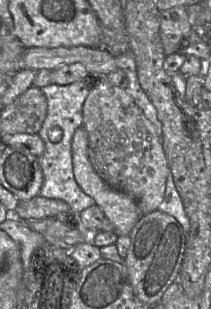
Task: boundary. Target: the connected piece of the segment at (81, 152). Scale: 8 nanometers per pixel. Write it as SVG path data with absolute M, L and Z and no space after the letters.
M81 126L77 128L72 139L72 163L75 180L81 190L94 199L96 205L101 208L105 217L113 224L117 236L129 236L134 226L142 215L136 201L127 193L110 187L94 170L88 155L88 133Z

